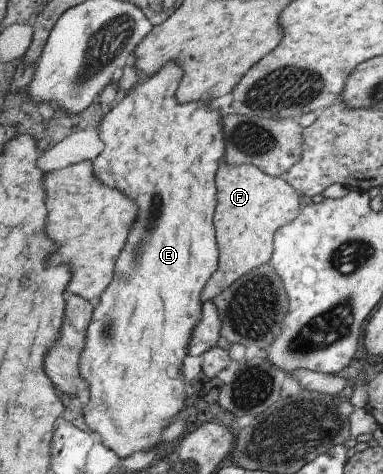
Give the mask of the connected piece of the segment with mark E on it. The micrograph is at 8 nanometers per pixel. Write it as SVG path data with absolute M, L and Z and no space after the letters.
M169 61L169 64L165 64L157 74L140 81L139 86L135 86L101 120L99 138L101 138L104 148L101 154L92 161L93 174L101 184L105 184L105 186L109 186L113 190L119 190L125 196L131 196L139 204L137 222L135 222L135 226L131 230L131 236L129 236L123 252L119 254L119 260L117 260L117 266L115 266L115 270L117 270L115 280L103 292L101 302L99 304L94 303L91 324L87 328L85 346L83 346L83 352L81 352L79 360L80 375L83 380L87 380L90 393L89 403L80 406L80 413L83 414L87 427L92 432L95 432L94 435L101 437L101 444L105 448L109 448L109 450L115 450L119 458L131 456L137 450L151 450L161 440L161 430L165 428L165 424L163 424L165 418L175 416L183 408L185 386L183 386L183 376L181 376L179 368L183 364L183 358L187 356L187 342L191 338L191 330L193 330L195 322L199 320L199 314L203 318L201 300L199 300L201 290L207 284L207 280L211 278L211 274L217 270L217 256L219 254L217 254L215 228L213 228L213 210L215 210L215 204L217 204L216 172L219 170L219 164L224 161L223 156L225 156L226 151L223 123L221 122L222 116L219 110L213 110L213 108L191 108L191 104L179 104L175 100L175 88L178 88L182 76L183 70L181 70L181 66Z

